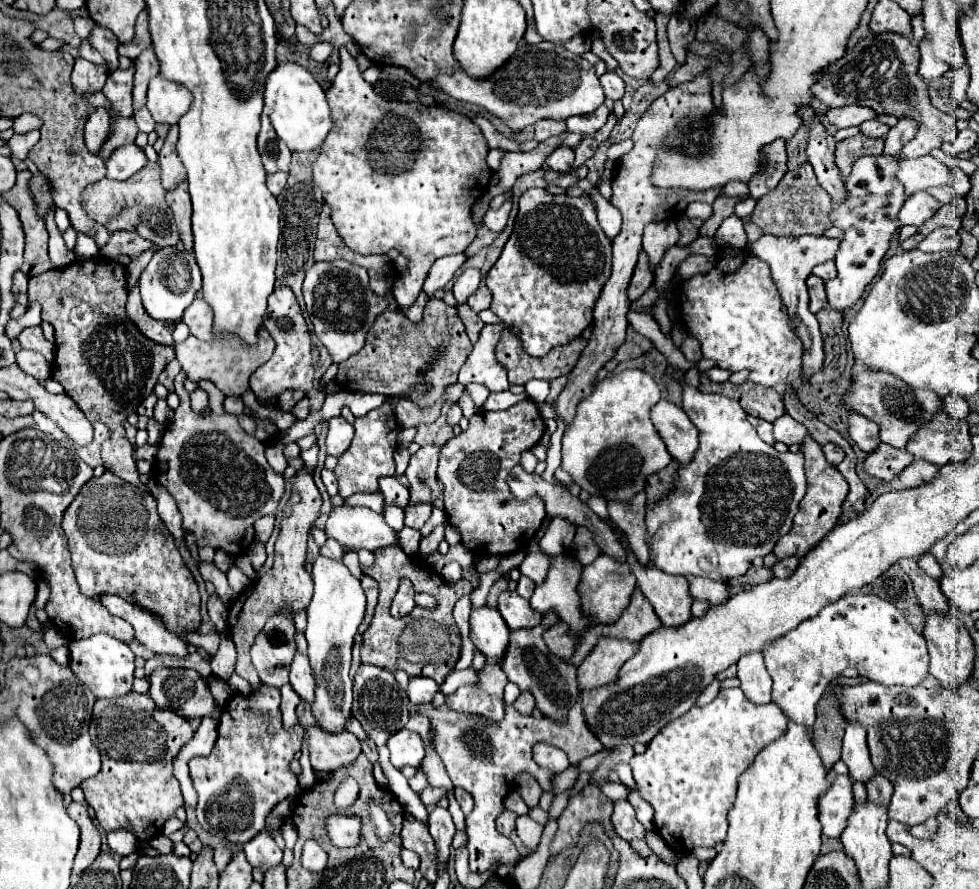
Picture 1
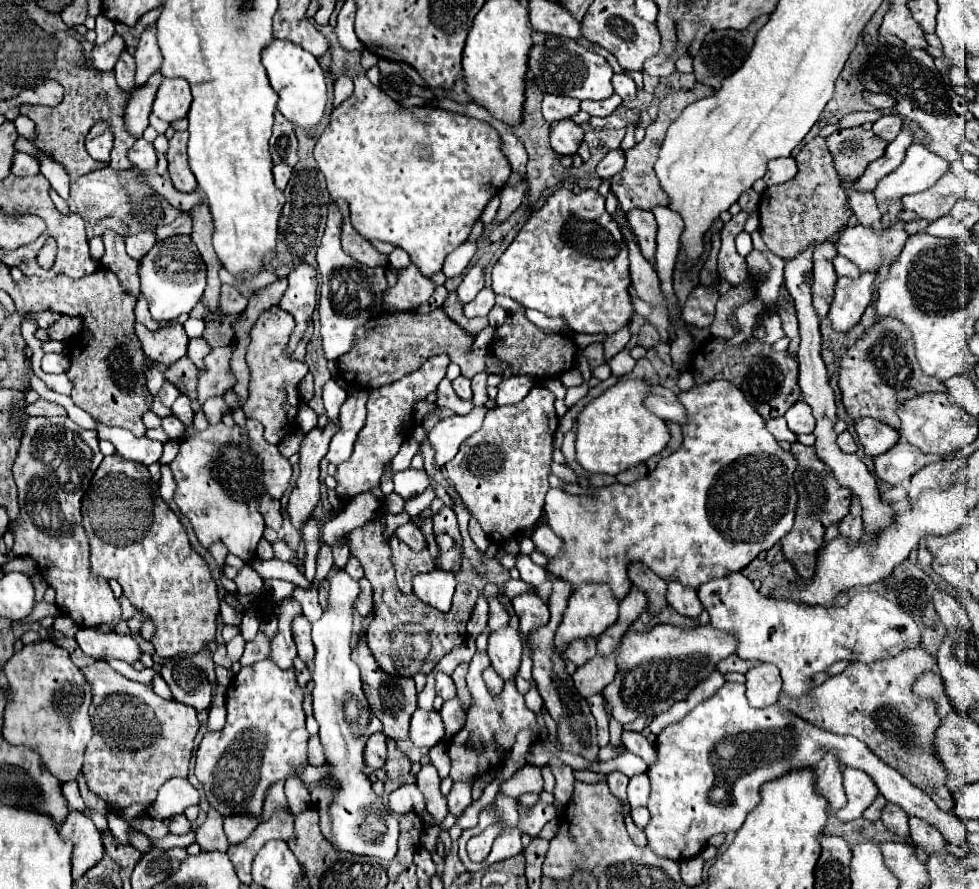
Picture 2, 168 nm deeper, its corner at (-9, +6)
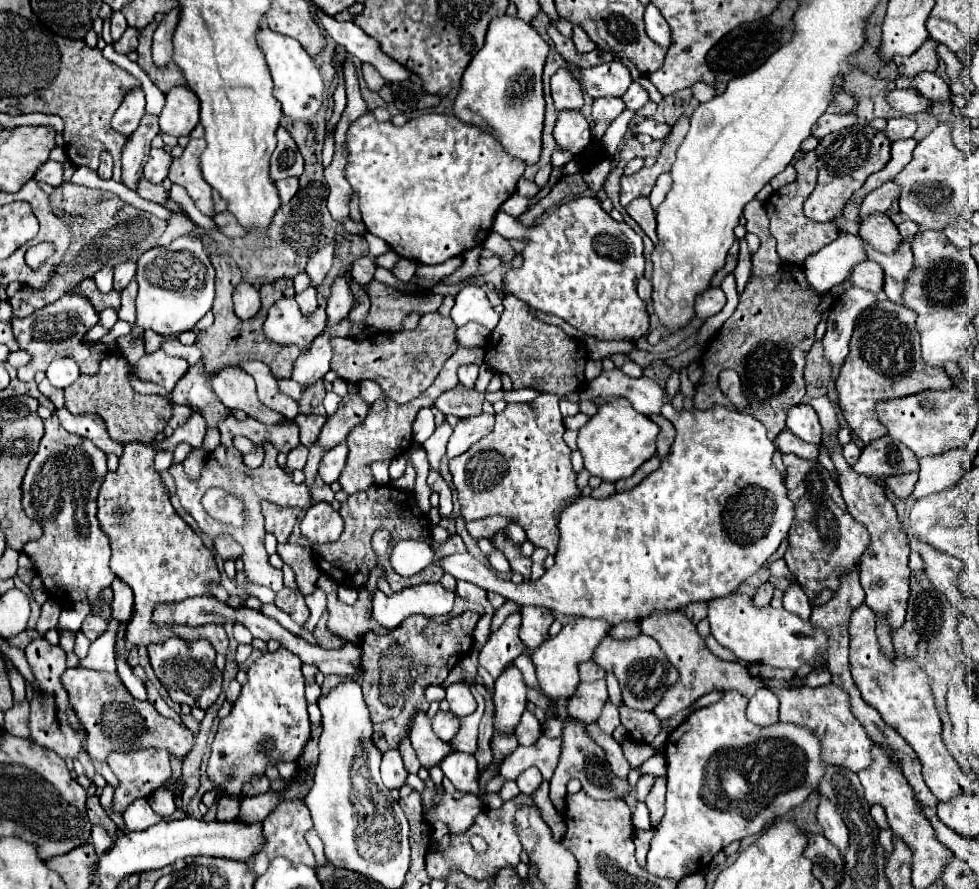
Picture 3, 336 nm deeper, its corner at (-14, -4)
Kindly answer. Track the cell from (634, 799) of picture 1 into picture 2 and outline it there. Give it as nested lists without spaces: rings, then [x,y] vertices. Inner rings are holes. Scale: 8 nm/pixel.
[[[637,774],[629,780],[627,786],[627,796],[633,808],[645,806],[649,800],[649,776],[647,774]]]

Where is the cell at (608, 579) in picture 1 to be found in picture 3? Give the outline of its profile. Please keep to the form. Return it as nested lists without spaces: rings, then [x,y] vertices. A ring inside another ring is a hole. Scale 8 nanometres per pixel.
[[[578,618],[578,620],[570,622],[568,626],[564,626],[558,636],[548,638],[540,648],[536,648],[532,652],[532,662],[536,666],[536,676],[538,676],[538,682],[540,682],[546,696],[570,698],[574,694],[576,686],[580,684],[578,664],[592,658],[594,650],[598,648],[602,638],[608,634],[608,630],[610,630],[608,620],[602,620],[602,618]]]

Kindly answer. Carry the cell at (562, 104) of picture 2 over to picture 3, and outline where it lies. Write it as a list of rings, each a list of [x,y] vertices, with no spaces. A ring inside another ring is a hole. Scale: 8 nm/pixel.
[[[566,68],[558,70],[552,76],[550,88],[552,88],[552,100],[554,100],[556,112],[562,112],[562,110],[578,112],[584,106],[580,84],[576,84],[576,80],[570,76],[570,72]]]

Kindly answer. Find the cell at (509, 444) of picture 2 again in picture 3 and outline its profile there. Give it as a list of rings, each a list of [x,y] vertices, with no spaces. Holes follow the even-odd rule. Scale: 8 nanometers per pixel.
[[[540,394],[532,402],[524,404],[508,404],[504,412],[496,414],[494,430],[476,442],[472,448],[468,448],[462,456],[450,460],[450,472],[454,478],[454,486],[458,490],[458,500],[462,508],[462,516],[466,518],[488,518],[494,514],[500,514],[514,524],[522,526],[528,540],[534,546],[546,548],[550,554],[556,554],[558,546],[558,528],[554,514],[558,506],[566,500],[574,500],[578,496],[578,488],[574,484],[576,472],[570,464],[570,448],[564,444],[564,422],[562,414],[558,410],[558,396],[554,394]]]

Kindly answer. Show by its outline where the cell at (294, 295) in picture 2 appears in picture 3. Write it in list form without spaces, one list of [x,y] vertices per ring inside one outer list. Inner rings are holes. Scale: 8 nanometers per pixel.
[[[328,244],[324,246],[322,250],[318,250],[310,260],[308,260],[308,266],[306,266],[306,274],[310,278],[310,284],[314,288],[318,288],[324,280],[324,276],[330,272],[332,268],[332,258],[334,258],[334,244]]]

